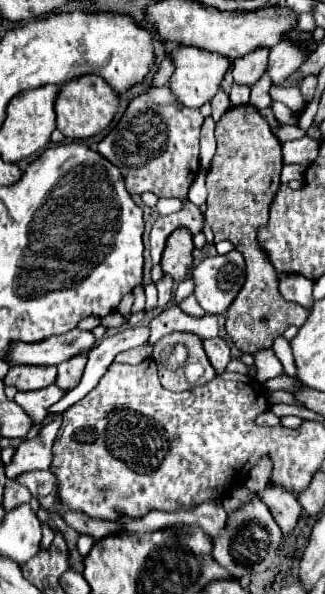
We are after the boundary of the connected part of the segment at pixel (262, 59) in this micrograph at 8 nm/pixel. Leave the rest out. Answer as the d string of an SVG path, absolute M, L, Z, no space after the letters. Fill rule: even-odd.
M259 48L259 50L253 50L253 52L237 58L235 60L235 68L233 68L235 82L253 86L265 72L267 56L269 56L269 50L267 48Z

